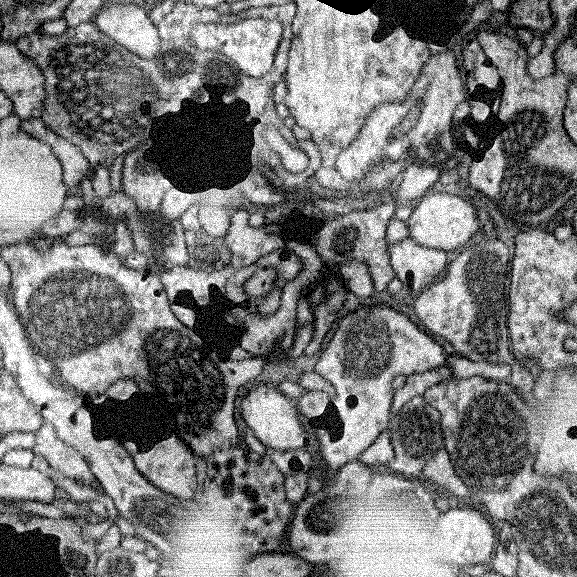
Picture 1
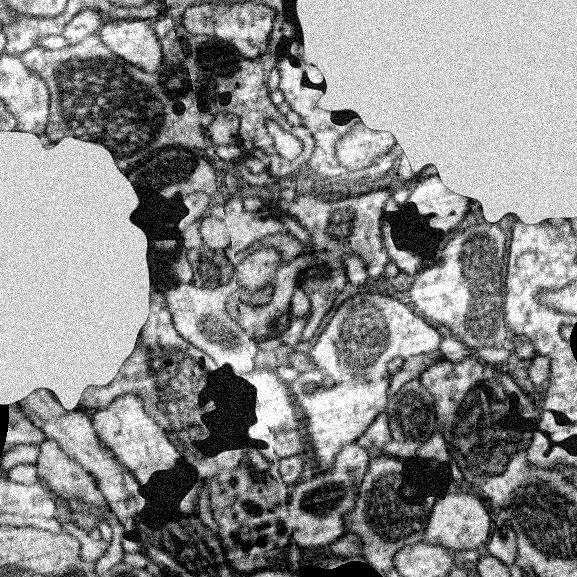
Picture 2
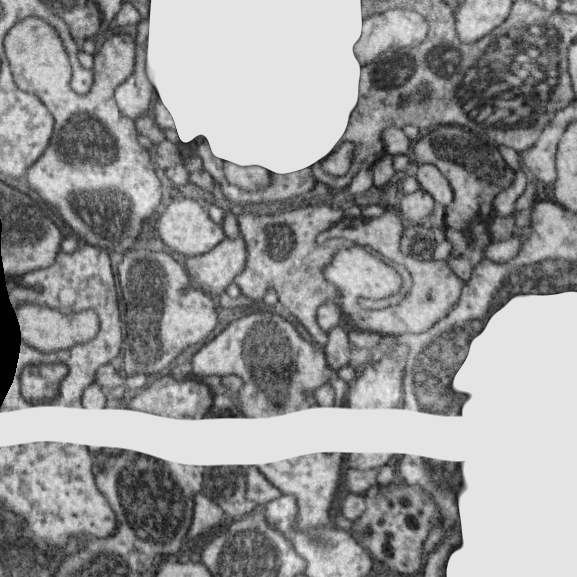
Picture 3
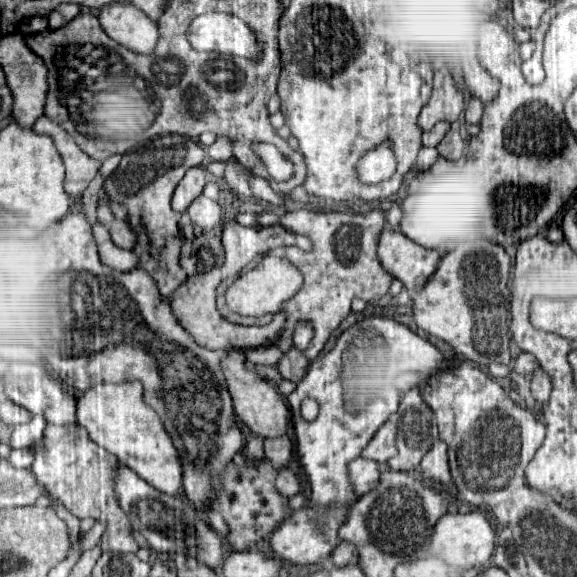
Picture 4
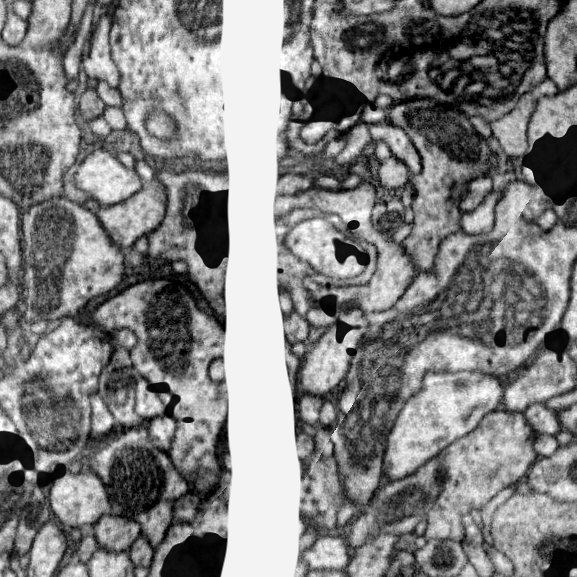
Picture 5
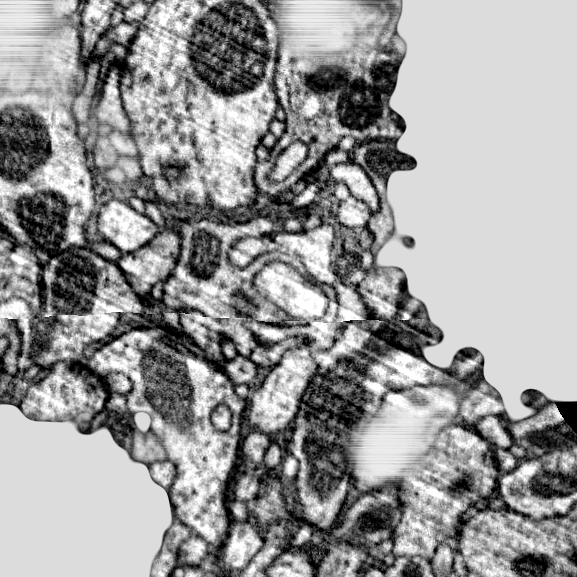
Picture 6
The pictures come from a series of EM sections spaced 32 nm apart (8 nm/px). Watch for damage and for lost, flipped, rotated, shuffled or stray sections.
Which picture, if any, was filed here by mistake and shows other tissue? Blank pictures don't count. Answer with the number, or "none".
none

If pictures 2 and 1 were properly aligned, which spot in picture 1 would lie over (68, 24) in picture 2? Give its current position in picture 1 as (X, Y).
(64, 8)

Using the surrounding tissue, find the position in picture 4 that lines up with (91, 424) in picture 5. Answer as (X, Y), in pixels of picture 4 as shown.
(446, 466)

